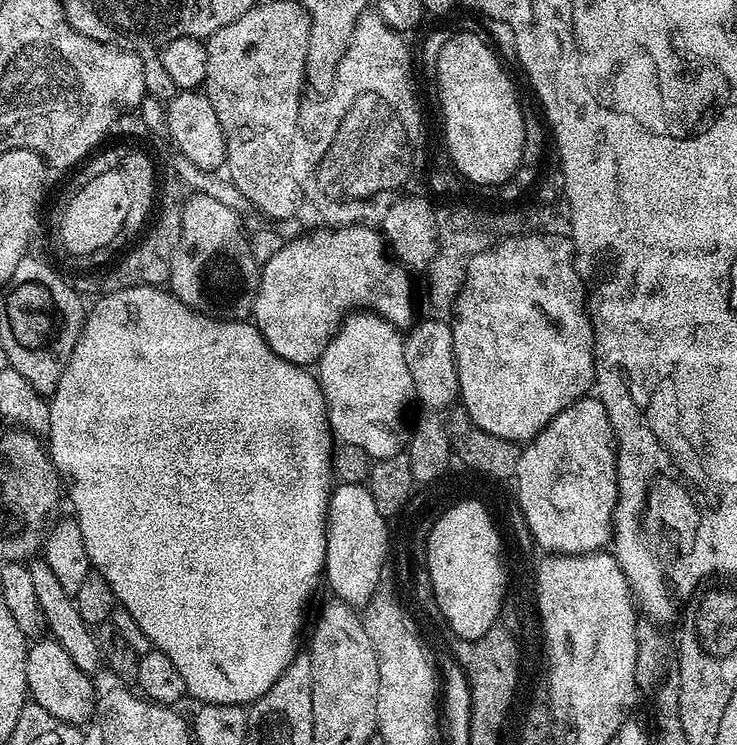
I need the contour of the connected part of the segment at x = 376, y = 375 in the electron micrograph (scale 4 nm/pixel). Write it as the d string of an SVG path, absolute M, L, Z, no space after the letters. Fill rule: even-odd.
M368 310L349 313L320 356L316 376L328 410L328 424L341 442L360 446L373 460L399 455L406 442L406 412L415 397L415 384L406 365L401 333L382 317Z

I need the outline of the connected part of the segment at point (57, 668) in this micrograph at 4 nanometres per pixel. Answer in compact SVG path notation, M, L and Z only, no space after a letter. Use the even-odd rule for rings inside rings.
M40 638L28 649L26 682L31 703L42 706L46 714L54 714L67 724L84 726L93 719L98 691L92 685L93 677L74 664L74 659L53 638Z

